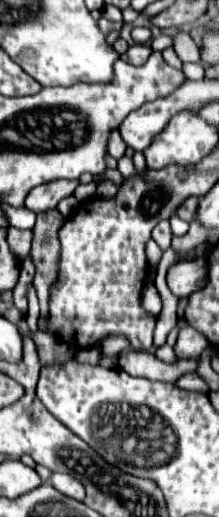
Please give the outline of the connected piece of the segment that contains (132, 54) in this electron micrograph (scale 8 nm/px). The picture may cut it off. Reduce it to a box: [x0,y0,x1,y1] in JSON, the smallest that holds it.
[120,45,152,65]

